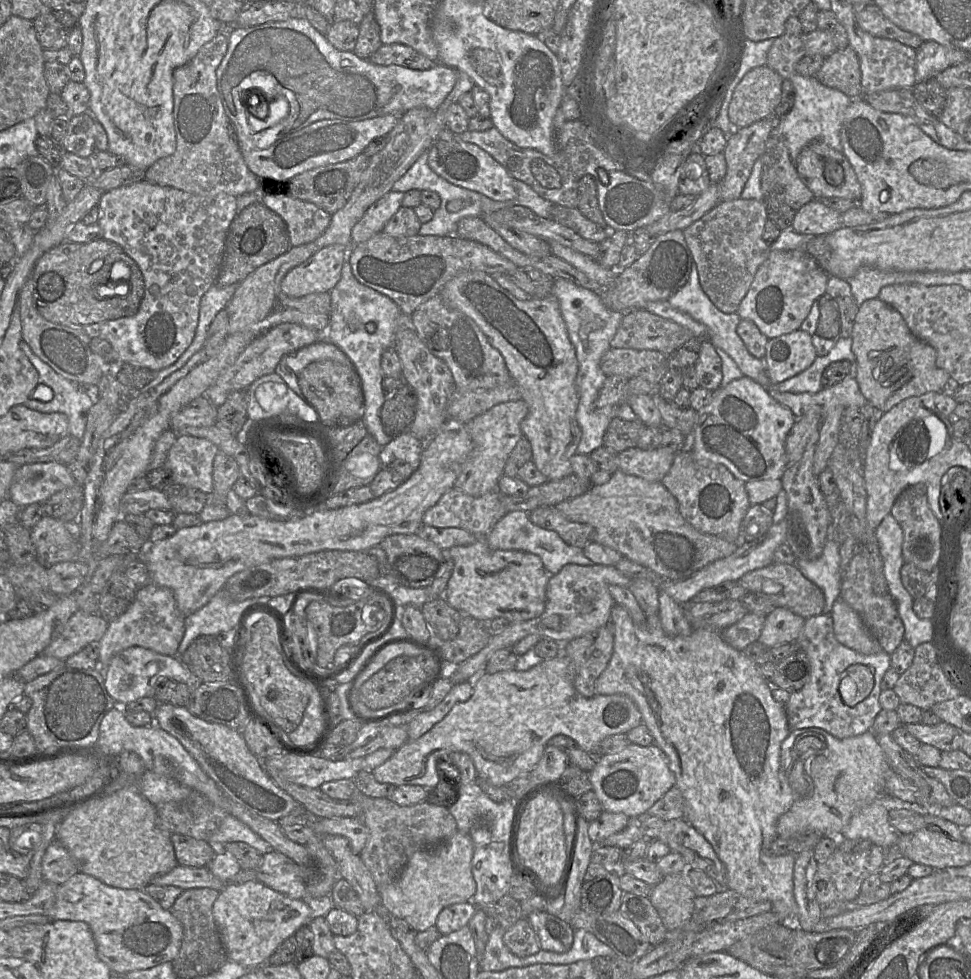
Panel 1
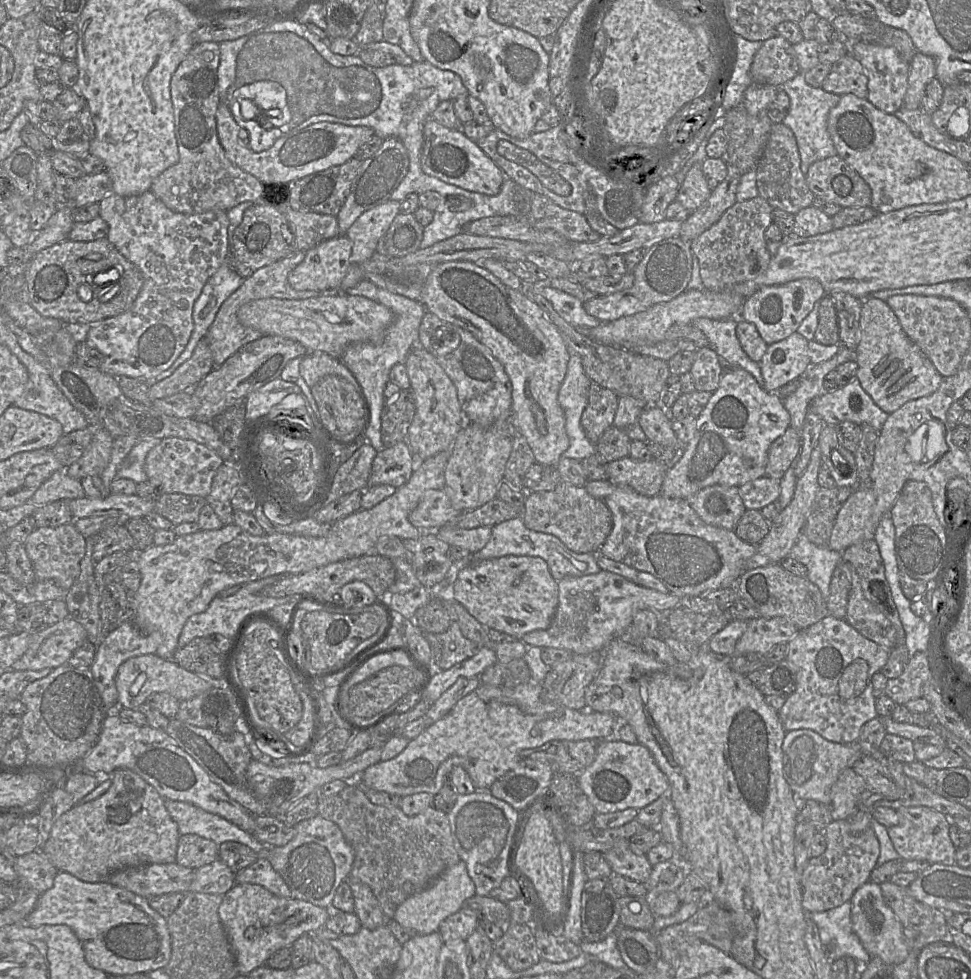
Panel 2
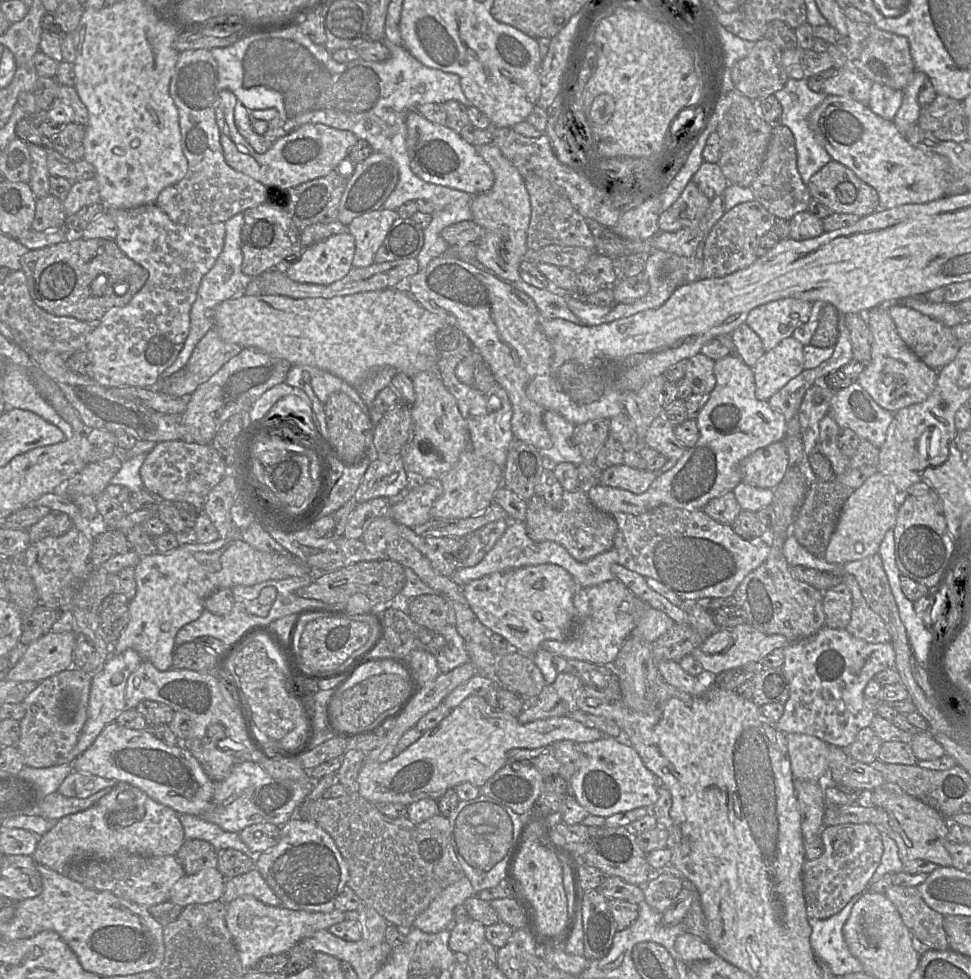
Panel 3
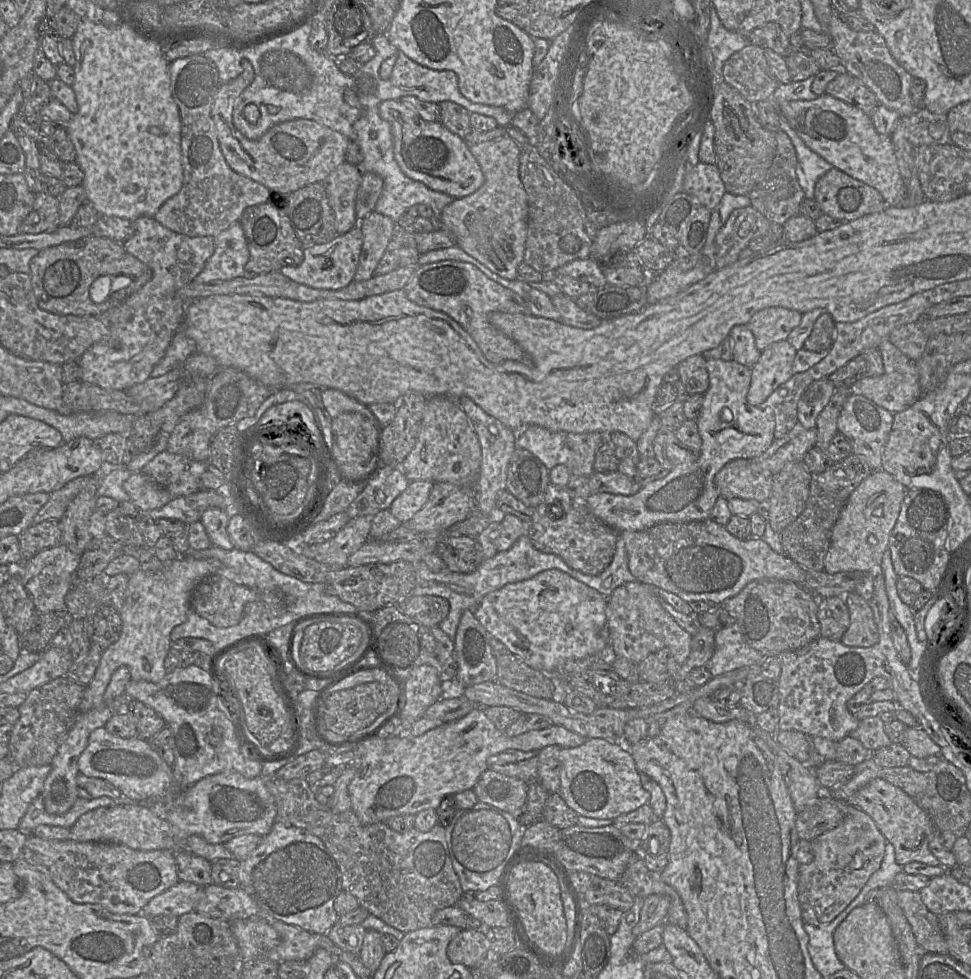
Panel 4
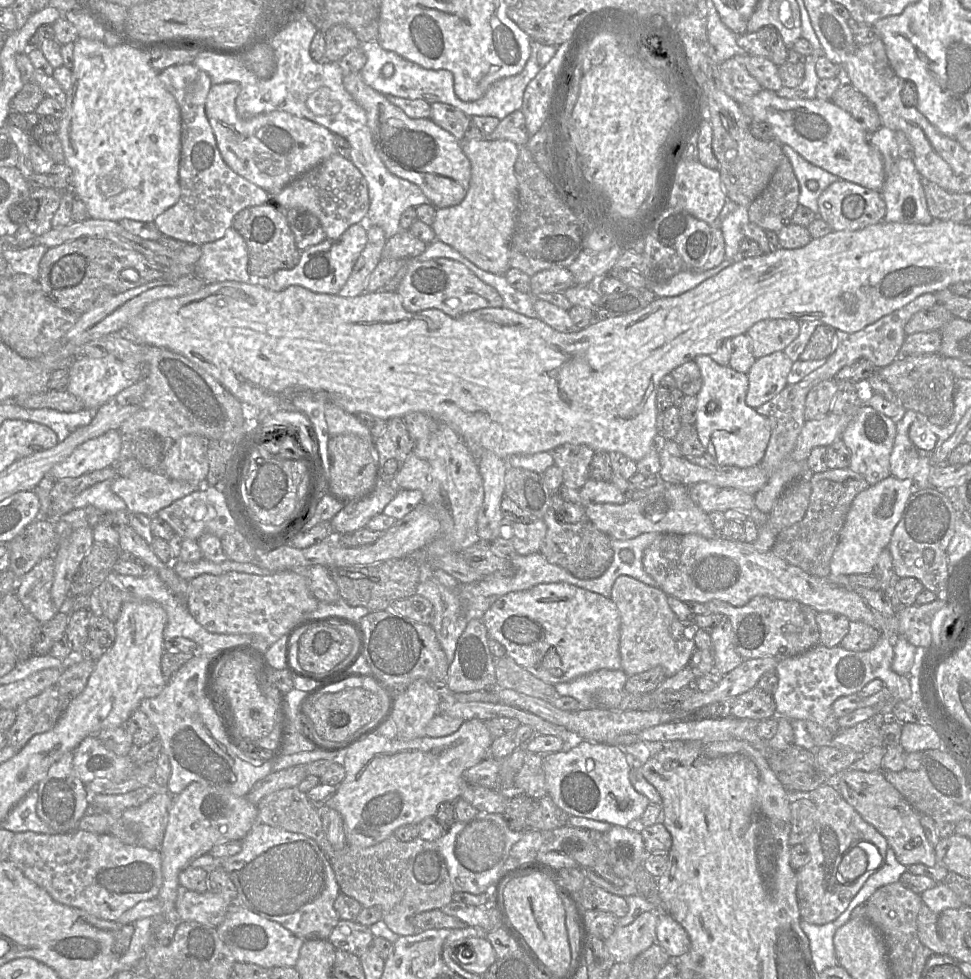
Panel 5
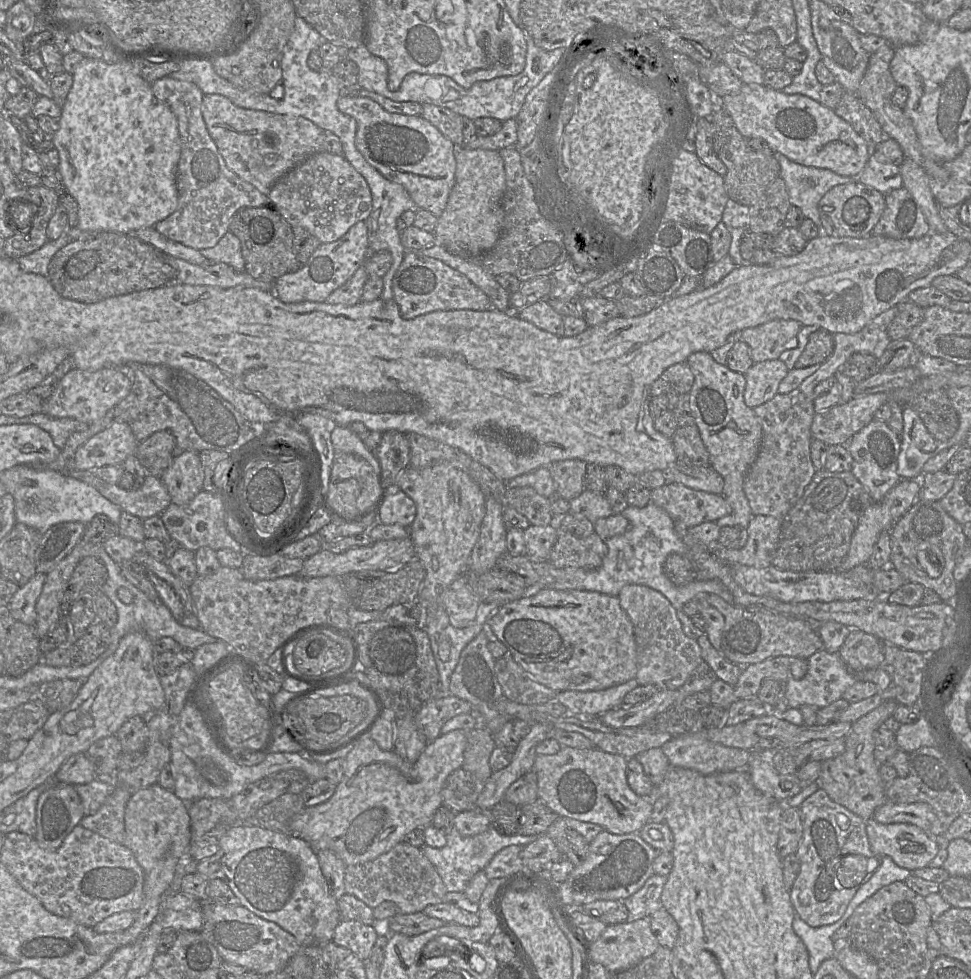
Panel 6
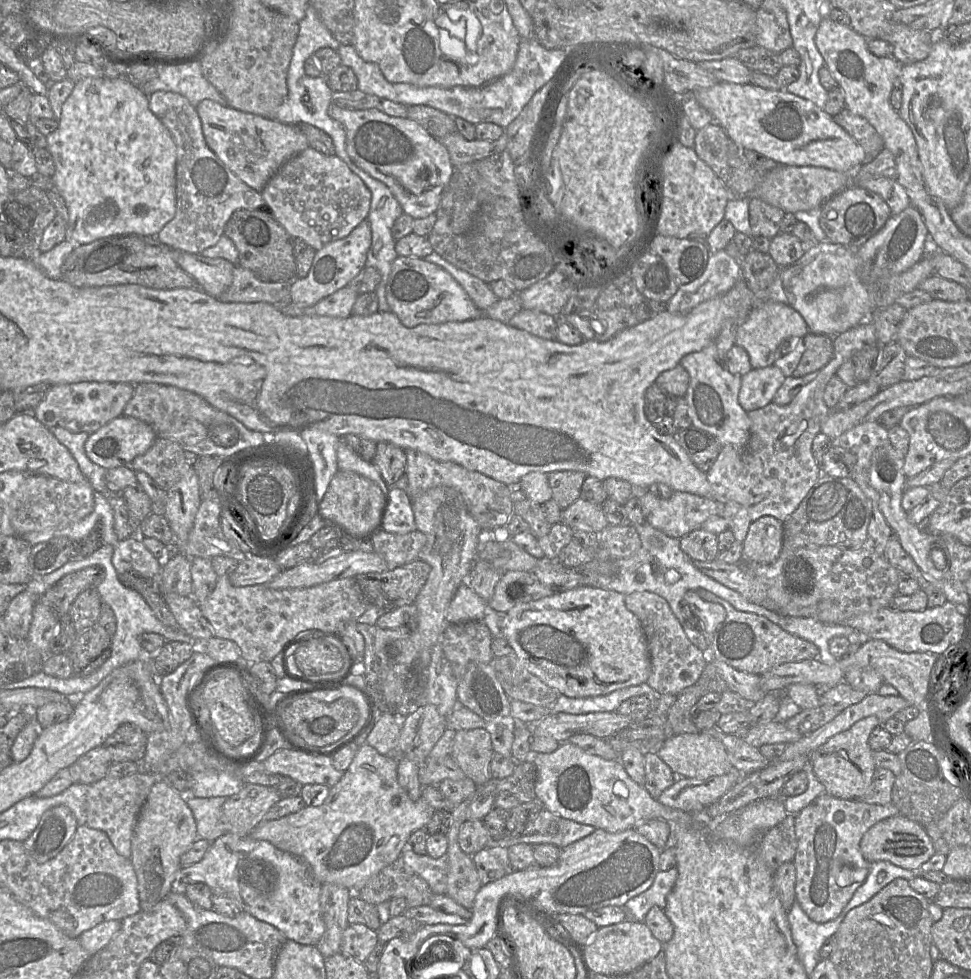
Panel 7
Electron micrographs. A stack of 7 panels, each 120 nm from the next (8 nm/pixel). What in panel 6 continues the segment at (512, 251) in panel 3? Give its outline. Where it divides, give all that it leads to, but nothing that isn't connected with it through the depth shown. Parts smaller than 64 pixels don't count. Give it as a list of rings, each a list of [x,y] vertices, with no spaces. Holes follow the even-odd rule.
[[[457,146],[455,158],[455,184],[433,234],[439,245],[465,259],[491,250],[500,238],[504,222],[502,198],[506,175],[503,159],[497,150]]]

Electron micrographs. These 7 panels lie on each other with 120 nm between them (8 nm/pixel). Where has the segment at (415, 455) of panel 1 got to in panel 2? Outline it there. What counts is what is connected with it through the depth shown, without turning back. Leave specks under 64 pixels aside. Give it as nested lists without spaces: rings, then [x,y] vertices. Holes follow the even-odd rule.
[[[401,441],[377,452],[368,486],[387,484],[399,488],[410,480],[413,471],[414,454],[407,441]]]

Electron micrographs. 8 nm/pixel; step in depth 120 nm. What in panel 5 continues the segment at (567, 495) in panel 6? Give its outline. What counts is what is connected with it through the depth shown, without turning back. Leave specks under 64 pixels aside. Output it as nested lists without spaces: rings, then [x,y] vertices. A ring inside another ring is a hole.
[[[565,443],[552,452],[554,465],[563,473],[563,484],[580,490],[589,479],[589,465],[595,451],[583,444]]]

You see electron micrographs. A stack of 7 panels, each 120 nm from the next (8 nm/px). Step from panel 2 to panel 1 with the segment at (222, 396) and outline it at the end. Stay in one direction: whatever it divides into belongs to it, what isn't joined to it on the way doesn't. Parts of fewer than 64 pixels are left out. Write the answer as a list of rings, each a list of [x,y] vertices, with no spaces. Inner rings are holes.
[[[283,323],[256,337],[237,357],[235,362],[225,369],[214,385],[226,393],[247,388],[262,376],[272,374],[280,359],[305,346],[315,343],[322,334],[296,323]]]

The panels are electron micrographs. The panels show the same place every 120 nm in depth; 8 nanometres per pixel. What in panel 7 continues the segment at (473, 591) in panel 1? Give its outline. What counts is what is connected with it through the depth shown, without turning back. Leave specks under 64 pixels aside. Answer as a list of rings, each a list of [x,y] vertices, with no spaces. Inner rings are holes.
[[[580,586],[510,609],[500,622],[502,636],[524,667],[544,684],[570,698],[607,695],[646,683],[651,674],[647,640],[639,619],[625,606],[625,595],[613,590]]]

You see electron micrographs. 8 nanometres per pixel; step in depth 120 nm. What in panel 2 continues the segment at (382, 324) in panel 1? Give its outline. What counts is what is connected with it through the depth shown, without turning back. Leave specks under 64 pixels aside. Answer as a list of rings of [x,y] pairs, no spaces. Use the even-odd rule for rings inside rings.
[[[363,280],[355,287],[347,290],[349,295],[360,295],[375,302],[385,305],[393,313],[393,322],[387,328],[384,336],[377,342],[360,342],[348,346],[340,359],[353,373],[361,387],[363,396],[368,405],[368,426],[365,440],[377,451],[386,448],[381,435],[381,414],[385,405],[384,390],[389,379],[391,368],[398,363],[405,363],[411,350],[419,345],[419,328],[426,313],[426,308],[421,301],[412,300],[405,296],[392,293],[370,282]]]

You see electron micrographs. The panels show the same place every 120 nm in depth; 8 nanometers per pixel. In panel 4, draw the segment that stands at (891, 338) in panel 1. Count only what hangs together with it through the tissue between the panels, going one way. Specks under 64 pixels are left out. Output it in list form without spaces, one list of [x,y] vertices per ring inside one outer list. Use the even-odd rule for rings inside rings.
[[[890,339],[883,340],[878,350],[883,359],[884,373],[881,376],[865,376],[852,387],[852,393],[861,394],[880,407],[896,414],[908,409],[922,395],[916,363],[895,347]]]

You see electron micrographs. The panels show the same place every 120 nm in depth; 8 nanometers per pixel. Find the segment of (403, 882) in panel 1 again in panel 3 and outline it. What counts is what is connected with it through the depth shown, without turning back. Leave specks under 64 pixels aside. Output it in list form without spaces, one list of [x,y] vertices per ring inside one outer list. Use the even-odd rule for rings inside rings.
[[[469,879],[459,881],[443,889],[414,921],[413,928],[428,934],[449,929],[454,923],[455,908],[474,895]]]

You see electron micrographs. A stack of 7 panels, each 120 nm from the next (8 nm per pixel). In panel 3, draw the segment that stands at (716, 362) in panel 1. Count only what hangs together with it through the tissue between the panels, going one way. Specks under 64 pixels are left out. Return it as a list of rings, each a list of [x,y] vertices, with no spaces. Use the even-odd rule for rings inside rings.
[[[701,352],[688,359],[684,379],[694,394],[710,394],[716,386],[715,361]]]

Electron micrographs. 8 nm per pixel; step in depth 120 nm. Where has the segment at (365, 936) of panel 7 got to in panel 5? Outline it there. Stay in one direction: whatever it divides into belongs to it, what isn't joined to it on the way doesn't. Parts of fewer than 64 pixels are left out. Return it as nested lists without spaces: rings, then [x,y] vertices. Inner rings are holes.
[[[341,919],[328,937],[336,950],[344,950],[358,957],[373,944],[373,939],[369,927]]]

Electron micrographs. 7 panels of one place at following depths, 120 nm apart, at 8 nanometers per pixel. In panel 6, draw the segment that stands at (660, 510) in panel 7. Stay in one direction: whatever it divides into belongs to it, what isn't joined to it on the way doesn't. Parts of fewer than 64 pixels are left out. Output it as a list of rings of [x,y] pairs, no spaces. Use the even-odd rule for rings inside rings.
[[[668,482],[652,490],[649,503],[664,509],[673,520],[676,530],[683,533],[689,528],[704,522],[716,522],[725,515],[732,513],[732,508],[723,495],[696,490],[675,482]]]

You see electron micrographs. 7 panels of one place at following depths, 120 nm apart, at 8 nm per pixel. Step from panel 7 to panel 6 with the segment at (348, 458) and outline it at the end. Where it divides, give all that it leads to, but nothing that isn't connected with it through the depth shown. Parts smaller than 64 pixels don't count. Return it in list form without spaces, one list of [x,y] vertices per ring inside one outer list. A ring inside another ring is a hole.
[[[337,425],[331,433],[331,441],[335,453],[357,454],[364,458],[378,474],[381,475],[381,465],[374,451],[369,450],[362,439],[349,426]]]

